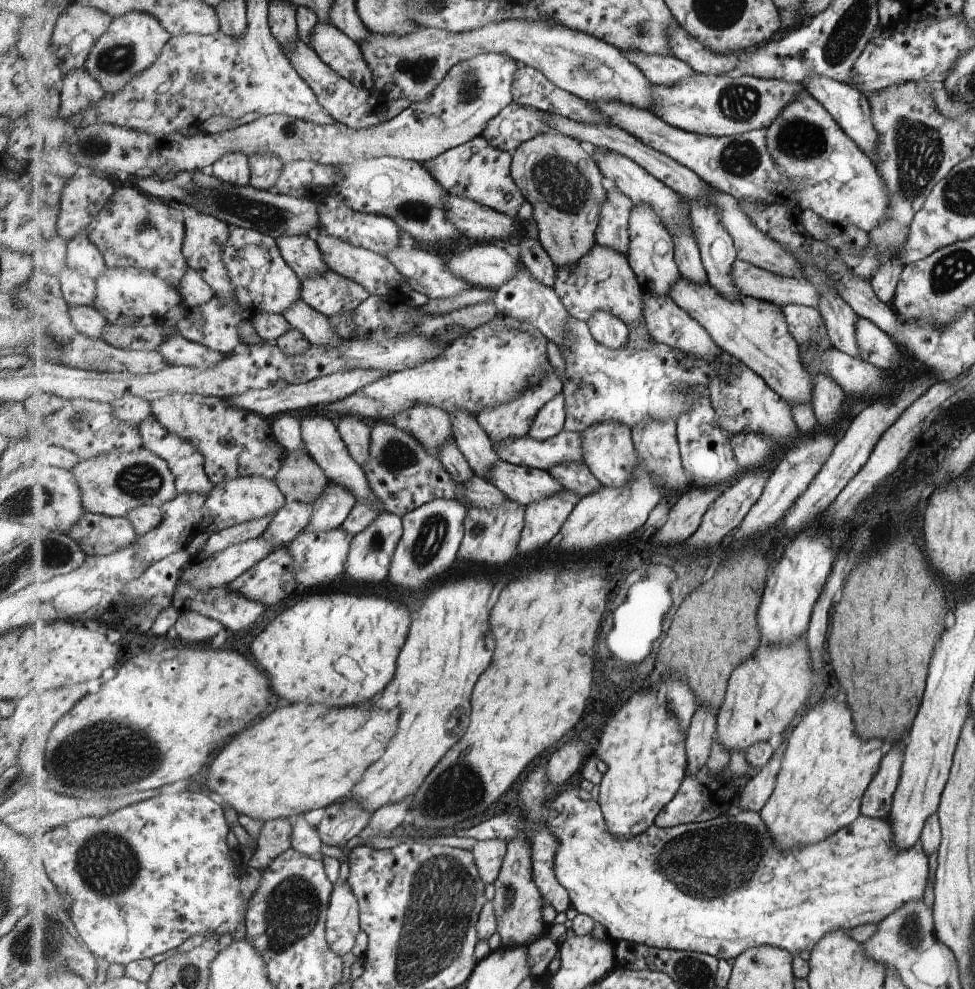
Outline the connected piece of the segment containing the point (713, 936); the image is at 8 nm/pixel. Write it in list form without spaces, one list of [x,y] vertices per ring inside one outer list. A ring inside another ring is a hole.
[[[578,788],[561,792],[549,804],[547,810],[548,830],[556,836],[557,841],[560,843],[555,861],[556,876],[560,880],[560,884],[569,892],[572,907],[578,913],[591,916],[596,923],[603,924],[614,943],[629,940],[659,949],[706,953],[719,961],[731,960],[731,958],[737,959],[741,954],[745,953],[745,950],[762,945],[777,946],[789,950],[794,956],[797,956],[803,951],[812,952],[827,934],[842,929],[853,930],[860,925],[883,921],[907,902],[913,900],[921,901],[927,886],[927,874],[929,874],[927,856],[924,854],[919,840],[916,842],[916,845],[909,849],[897,849],[892,845],[892,828],[887,819],[883,820],[861,815],[853,825],[840,829],[836,834],[825,838],[825,841],[806,845],[805,847],[801,845],[800,847],[785,849],[784,851],[778,849],[776,841],[762,818],[762,814],[751,810],[745,811],[744,809],[740,813],[735,814],[735,816],[725,814],[725,816],[719,816],[715,820],[701,823],[688,823],[667,829],[654,825],[644,834],[637,835],[631,839],[618,839],[607,831],[608,825],[598,802],[584,800],[580,794],[581,790]]]

